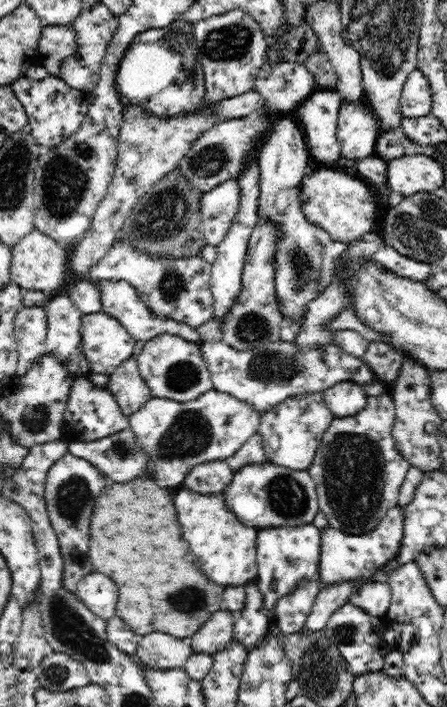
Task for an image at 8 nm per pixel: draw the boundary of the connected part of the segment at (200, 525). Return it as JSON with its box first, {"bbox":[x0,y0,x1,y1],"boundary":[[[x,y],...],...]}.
{"bbox":[176,489,257,587],"boundary":[[[176,489],[180,494],[176,496],[176,510],[178,510],[178,520],[182,524],[184,530],[184,538],[188,540],[198,566],[208,574],[208,578],[212,578],[214,582],[222,587],[236,587],[248,585],[257,579],[257,528],[245,526],[238,521],[230,509],[226,507],[223,493],[203,495],[190,489]]]}

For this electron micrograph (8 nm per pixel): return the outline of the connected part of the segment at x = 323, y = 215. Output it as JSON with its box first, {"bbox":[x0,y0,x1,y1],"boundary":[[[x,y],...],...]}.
{"bbox":[300,165,380,244],"boundary":[[[332,165],[313,171],[310,176],[302,179],[300,199],[302,212],[310,223],[328,231],[332,240],[349,244],[359,241],[367,232],[372,232],[375,220],[380,214],[379,203],[370,192],[369,184]]]}

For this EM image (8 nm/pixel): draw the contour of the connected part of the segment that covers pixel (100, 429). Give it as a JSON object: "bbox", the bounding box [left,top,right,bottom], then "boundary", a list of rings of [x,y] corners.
{"bbox":[63,373,129,442],"boundary":[[[90,373],[74,376],[63,423],[63,437],[67,442],[92,442],[129,429],[129,417],[121,411],[112,391],[106,387],[94,386],[89,376]]]}

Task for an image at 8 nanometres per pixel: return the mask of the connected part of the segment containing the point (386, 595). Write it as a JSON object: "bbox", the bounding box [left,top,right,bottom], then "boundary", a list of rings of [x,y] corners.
{"bbox":[348,580,392,619],"boundary":[[[385,580],[364,583],[354,589],[349,596],[348,603],[357,606],[370,616],[385,619],[386,612],[390,608],[392,591]]]}

